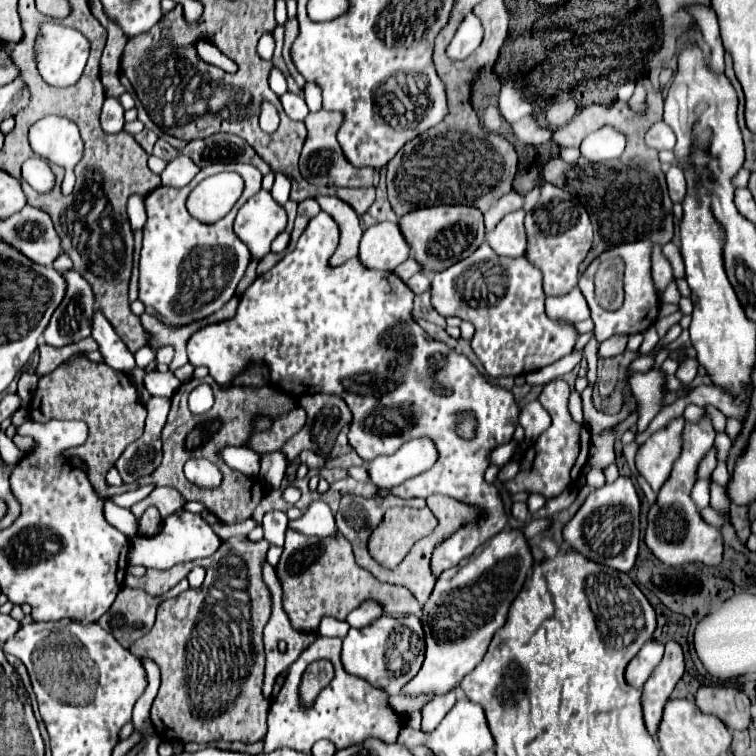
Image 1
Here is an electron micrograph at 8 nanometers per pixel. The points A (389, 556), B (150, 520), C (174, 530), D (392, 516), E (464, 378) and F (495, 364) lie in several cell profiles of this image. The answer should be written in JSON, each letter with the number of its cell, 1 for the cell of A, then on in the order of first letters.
{"A":1,"B":2,"C":3,"D":1,"E":4,"F":5}

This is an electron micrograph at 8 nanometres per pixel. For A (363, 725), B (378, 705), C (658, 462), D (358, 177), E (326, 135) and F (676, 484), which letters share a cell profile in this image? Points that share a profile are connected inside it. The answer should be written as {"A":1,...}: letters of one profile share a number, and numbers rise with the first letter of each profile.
{"A":1,"B":1,"C":2,"D":3,"E":3,"F":4}

